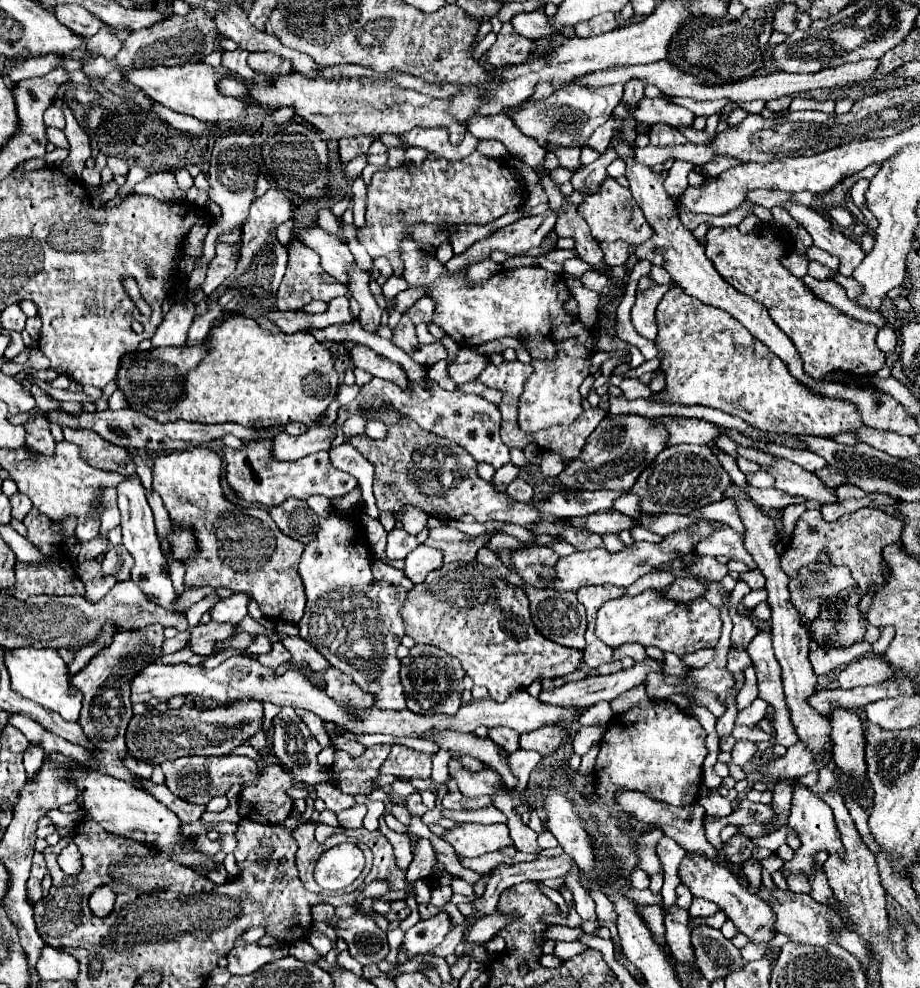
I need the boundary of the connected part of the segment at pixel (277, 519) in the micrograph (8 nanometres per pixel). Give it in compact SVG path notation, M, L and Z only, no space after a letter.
M288 499L284 505L272 507L270 515L278 529L296 541L314 541L314 533L318 533L318 515L308 507L306 501Z

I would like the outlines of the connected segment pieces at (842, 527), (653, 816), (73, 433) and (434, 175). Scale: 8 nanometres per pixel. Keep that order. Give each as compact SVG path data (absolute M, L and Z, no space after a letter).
M864 507L856 513L848 513L840 517L834 523L826 523L820 515L820 511L804 511L800 519L796 521L796 527L792 533L790 543L786 545L786 551L782 555L782 569L788 577L798 577L798 571L810 563L816 561L820 551L832 553L834 565L848 565L852 571L852 577L860 585L860 595L866 591L868 583L884 583L882 577L882 547L886 547L892 541L900 539L900 523L902 519L892 517L876 507Z
M630 791L616 793L616 803L620 803L622 809L628 811L628 813L632 813L636 819L640 819L644 823L650 823L650 825L654 823L658 829L664 829L666 837L672 837L688 853L698 853L698 855L704 855L710 861L720 861L720 853L706 839L704 825L702 825L702 819L704 819L704 813L706 811L704 811L704 807L700 803L692 803L688 807L670 807L666 803L660 803L660 801L650 799L644 793L630 793Z
M64 427L64 439L78 445L82 449L82 459L96 469L106 469L122 475L134 473L134 463L126 449L108 443L98 433L88 429Z
M474 151L462 161L446 161L444 157L434 157L432 153L420 165L400 165L390 171L378 171L372 177L368 187L368 213L366 227L356 229L358 241L368 249L372 259L386 257L394 269L394 275L402 277L402 257L400 257L400 241L412 239L406 227L416 223L434 223L434 225L488 225L498 217L518 211L524 203L524 183L516 179L514 169L506 161L484 157Z

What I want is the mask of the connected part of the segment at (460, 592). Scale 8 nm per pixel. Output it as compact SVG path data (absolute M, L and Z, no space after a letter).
M478 561L472 563L450 563L442 569L432 571L422 585L414 585L400 609L406 625L406 635L410 635L420 645L434 645L448 655L456 657L472 677L476 685L484 685L494 701L506 701L512 691L526 689L538 677L562 677L572 673L582 661L582 651L568 649L542 637L530 619L526 593L502 579L492 567Z

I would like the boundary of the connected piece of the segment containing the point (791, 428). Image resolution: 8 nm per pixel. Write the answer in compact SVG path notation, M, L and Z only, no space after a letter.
M672 287L662 297L656 307L656 323L656 347L660 355L666 355L660 365L666 373L666 391L654 393L652 401L656 403L706 405L742 417L756 429L792 435L832 437L862 425L860 413L852 403L814 395L790 375L782 359L770 349L758 357L754 335L744 325L738 325L730 313L704 305L680 287Z

